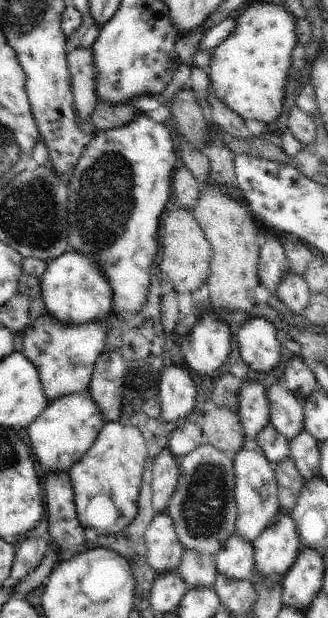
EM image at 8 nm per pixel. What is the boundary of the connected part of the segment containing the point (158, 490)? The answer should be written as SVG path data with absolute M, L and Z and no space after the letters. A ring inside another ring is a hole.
M162 447L162 451L154 459L151 489L152 507L156 514L167 511L170 499L176 491L181 474L178 462L168 447Z

